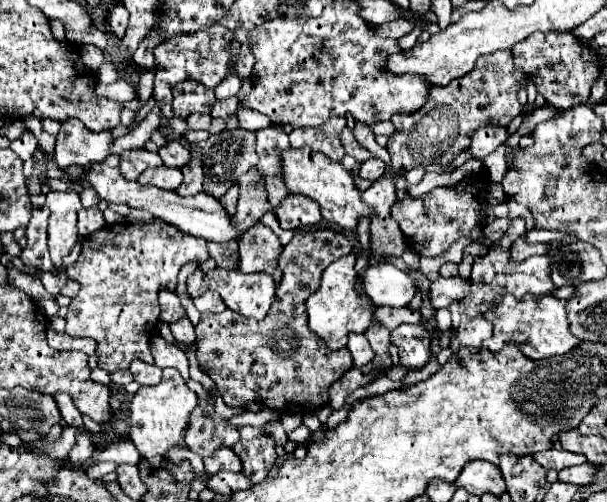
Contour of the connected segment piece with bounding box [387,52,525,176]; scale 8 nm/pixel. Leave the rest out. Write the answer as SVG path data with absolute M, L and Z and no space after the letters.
M493 52L483 54L477 60L473 72L465 74L461 80L455 80L451 86L431 86L427 102L417 112L397 114L391 118L395 124L395 134L389 138L387 150L391 154L393 172L403 176L415 166L439 162L441 156L443 164L449 166L463 150L471 146L473 134L489 120L501 120L507 116L509 124L517 114L521 114L517 90L523 78L523 72L513 64L511 52Z

